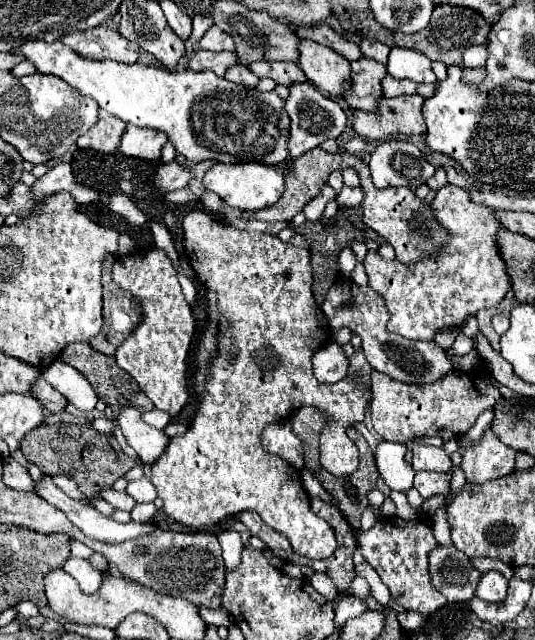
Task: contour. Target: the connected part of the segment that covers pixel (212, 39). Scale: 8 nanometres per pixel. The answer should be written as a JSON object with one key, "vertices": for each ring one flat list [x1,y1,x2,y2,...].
{"vertices":[[211,26,205,32,205,36,197,42,197,48,221,52,221,50,235,50,235,44,233,44,233,38,229,34,225,34,219,26]]}

